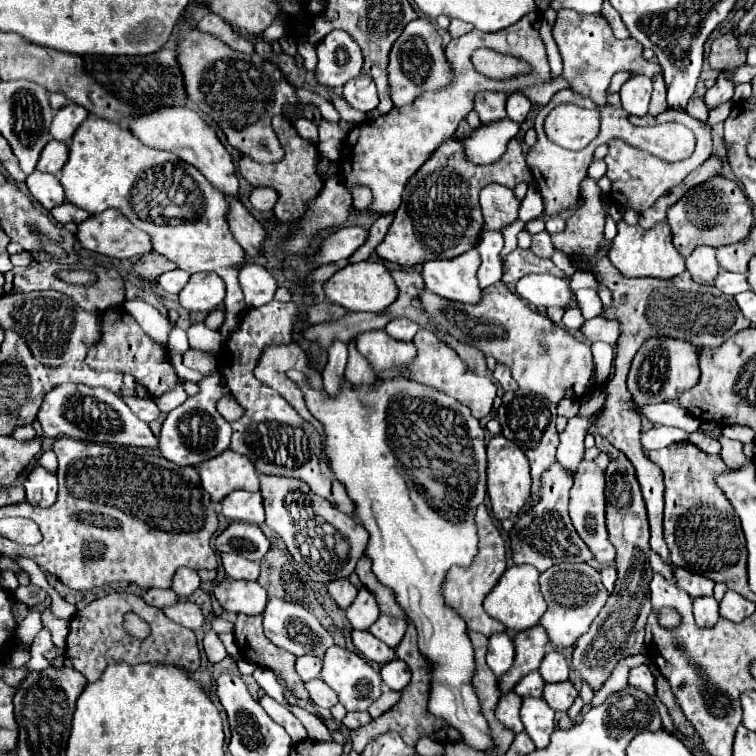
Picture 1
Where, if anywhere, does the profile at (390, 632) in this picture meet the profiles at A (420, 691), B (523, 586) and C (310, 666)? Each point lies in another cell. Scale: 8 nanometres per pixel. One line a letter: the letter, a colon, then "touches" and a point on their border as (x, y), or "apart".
A: touches (403, 636)
B: apart
C: apart

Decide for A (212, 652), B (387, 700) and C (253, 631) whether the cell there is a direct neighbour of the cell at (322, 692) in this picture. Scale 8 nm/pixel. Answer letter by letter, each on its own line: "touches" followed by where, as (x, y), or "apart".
A: apart
B: apart
C: touches (306, 691)

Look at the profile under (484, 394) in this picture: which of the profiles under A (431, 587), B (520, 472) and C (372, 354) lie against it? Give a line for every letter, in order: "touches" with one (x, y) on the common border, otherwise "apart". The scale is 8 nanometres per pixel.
A: touches (447, 394)
B: apart
C: touches (416, 353)

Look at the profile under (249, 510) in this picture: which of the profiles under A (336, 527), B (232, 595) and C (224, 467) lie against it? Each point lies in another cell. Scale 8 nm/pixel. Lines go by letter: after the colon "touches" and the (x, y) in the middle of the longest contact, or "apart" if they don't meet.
A: touches (263, 506)
B: apart
C: touches (239, 489)

